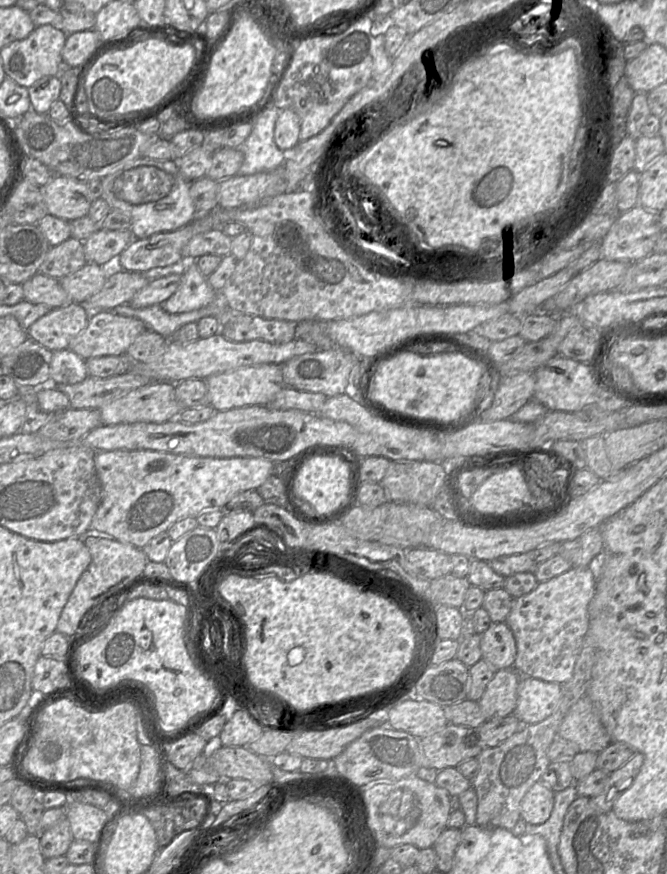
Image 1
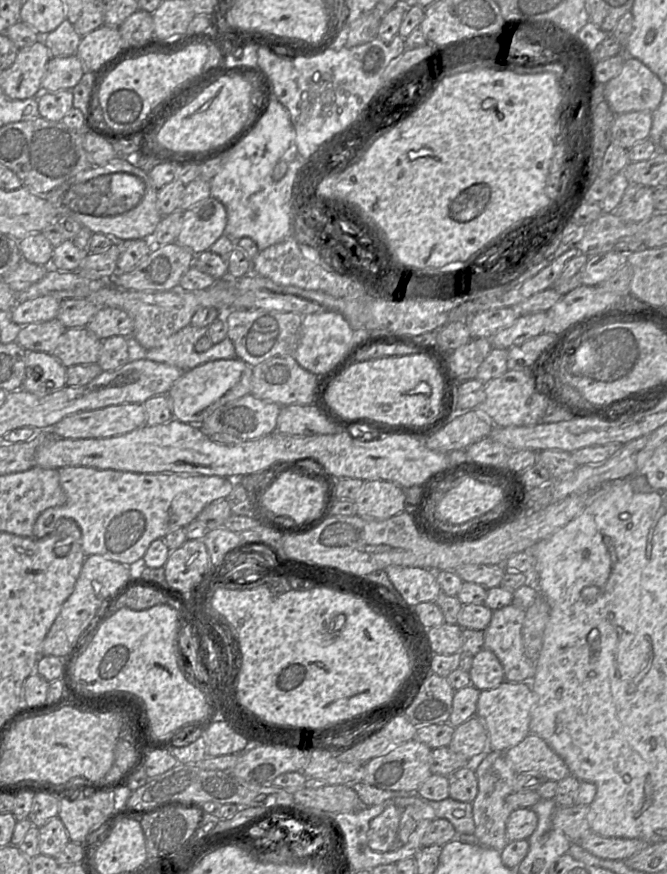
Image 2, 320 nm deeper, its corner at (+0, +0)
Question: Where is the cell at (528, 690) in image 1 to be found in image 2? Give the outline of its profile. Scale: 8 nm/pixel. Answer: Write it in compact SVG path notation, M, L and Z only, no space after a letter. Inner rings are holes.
M504 680L497 688L482 690L477 702L476 716L482 721L489 736L489 749L505 752L520 743L529 732L535 695L529 682Z

